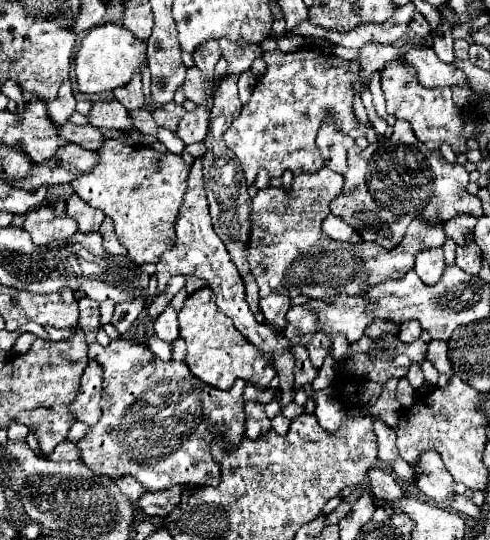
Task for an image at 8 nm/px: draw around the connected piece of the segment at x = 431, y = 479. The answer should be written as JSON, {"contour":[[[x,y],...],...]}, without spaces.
{"contour":[[[429,450],[427,454],[423,454],[423,462],[419,462],[419,466],[423,466],[423,474],[419,474],[419,470],[413,470],[417,488],[431,500],[449,504],[449,496],[455,494],[453,478],[443,466],[439,454],[435,454],[435,450]]]}

